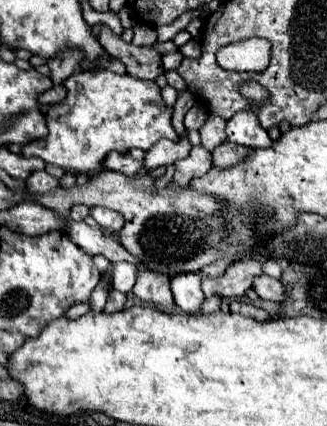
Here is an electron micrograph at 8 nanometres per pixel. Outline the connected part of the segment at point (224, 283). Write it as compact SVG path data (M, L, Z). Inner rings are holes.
M243 259L239 263L233 263L231 267L225 269L223 275L219 275L219 279L209 279L203 277L201 279L201 287L205 297L211 295L219 295L219 297L243 297L245 291L251 287L253 279L259 277L261 271L261 263L257 259Z

